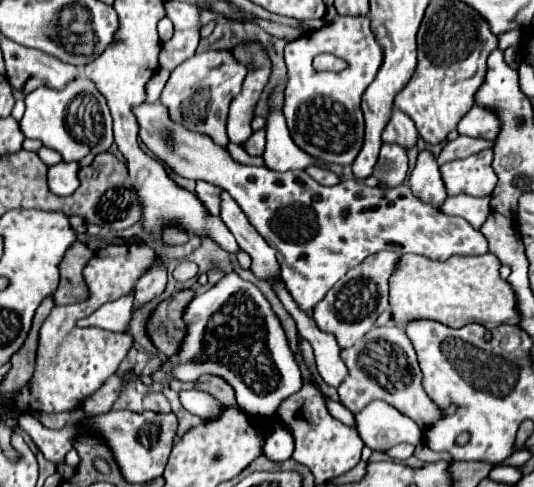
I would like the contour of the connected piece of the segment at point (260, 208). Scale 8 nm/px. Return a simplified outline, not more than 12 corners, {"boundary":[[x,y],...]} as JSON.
{"boundary":[[135,105],[173,173],[219,185],[311,313],[377,251],[485,255],[481,231],[405,183],[327,187],[237,163]]}

